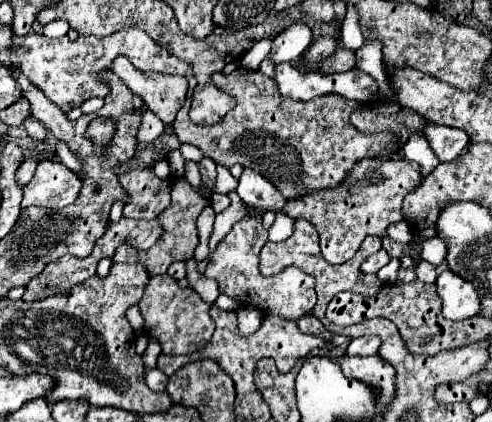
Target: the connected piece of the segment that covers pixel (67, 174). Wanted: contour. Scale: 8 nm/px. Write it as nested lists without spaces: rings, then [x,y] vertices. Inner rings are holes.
[[[40,161],[32,181],[24,187],[22,209],[40,205],[48,209],[60,209],[78,197],[80,179],[60,161]]]

